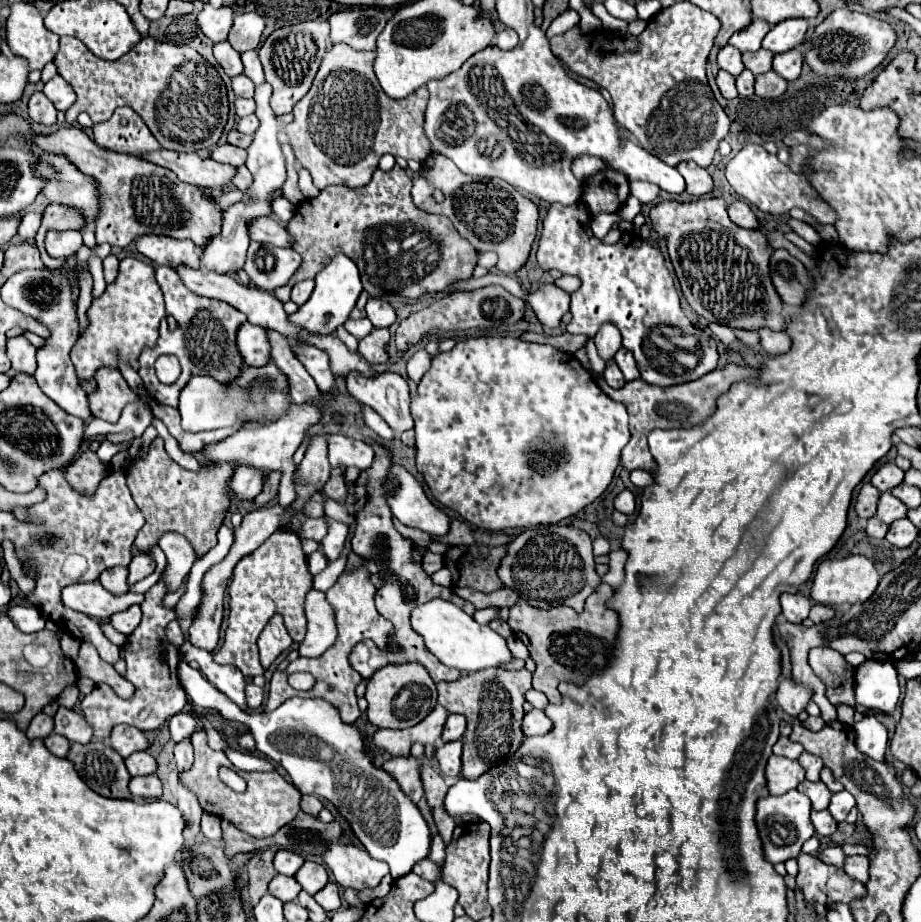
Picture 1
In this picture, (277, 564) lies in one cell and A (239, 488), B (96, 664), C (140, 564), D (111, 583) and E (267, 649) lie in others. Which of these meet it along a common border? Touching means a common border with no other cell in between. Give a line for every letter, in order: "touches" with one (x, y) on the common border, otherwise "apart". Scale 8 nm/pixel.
A: apart
B: apart
C: apart
D: apart
E: touches (262, 630)

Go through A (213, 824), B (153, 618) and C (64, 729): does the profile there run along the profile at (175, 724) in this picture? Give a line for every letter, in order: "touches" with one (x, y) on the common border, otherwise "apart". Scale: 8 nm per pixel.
A: apart
B: touches (176, 713)
C: apart

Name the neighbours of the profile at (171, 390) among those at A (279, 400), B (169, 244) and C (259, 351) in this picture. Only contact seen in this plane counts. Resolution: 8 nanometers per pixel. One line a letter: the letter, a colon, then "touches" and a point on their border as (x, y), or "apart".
A: touches (208, 375)
B: touches (165, 265)
C: touches (235, 344)

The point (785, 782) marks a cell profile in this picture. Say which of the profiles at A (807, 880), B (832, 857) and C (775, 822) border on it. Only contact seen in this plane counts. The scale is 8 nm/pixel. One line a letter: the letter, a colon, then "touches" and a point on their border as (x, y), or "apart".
A: apart
B: apart
C: touches (783, 793)

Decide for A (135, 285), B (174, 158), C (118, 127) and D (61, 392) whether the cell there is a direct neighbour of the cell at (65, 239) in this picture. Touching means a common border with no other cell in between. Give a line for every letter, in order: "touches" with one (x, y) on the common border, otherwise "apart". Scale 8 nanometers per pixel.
A: apart
B: apart
C: apart
D: touches (76, 251)

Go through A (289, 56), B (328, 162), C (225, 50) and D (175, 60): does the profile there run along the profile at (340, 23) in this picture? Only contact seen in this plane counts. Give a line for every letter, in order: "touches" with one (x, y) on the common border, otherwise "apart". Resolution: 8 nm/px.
A: touches (329, 28)
B: touches (352, 47)
C: apart
D: apart

